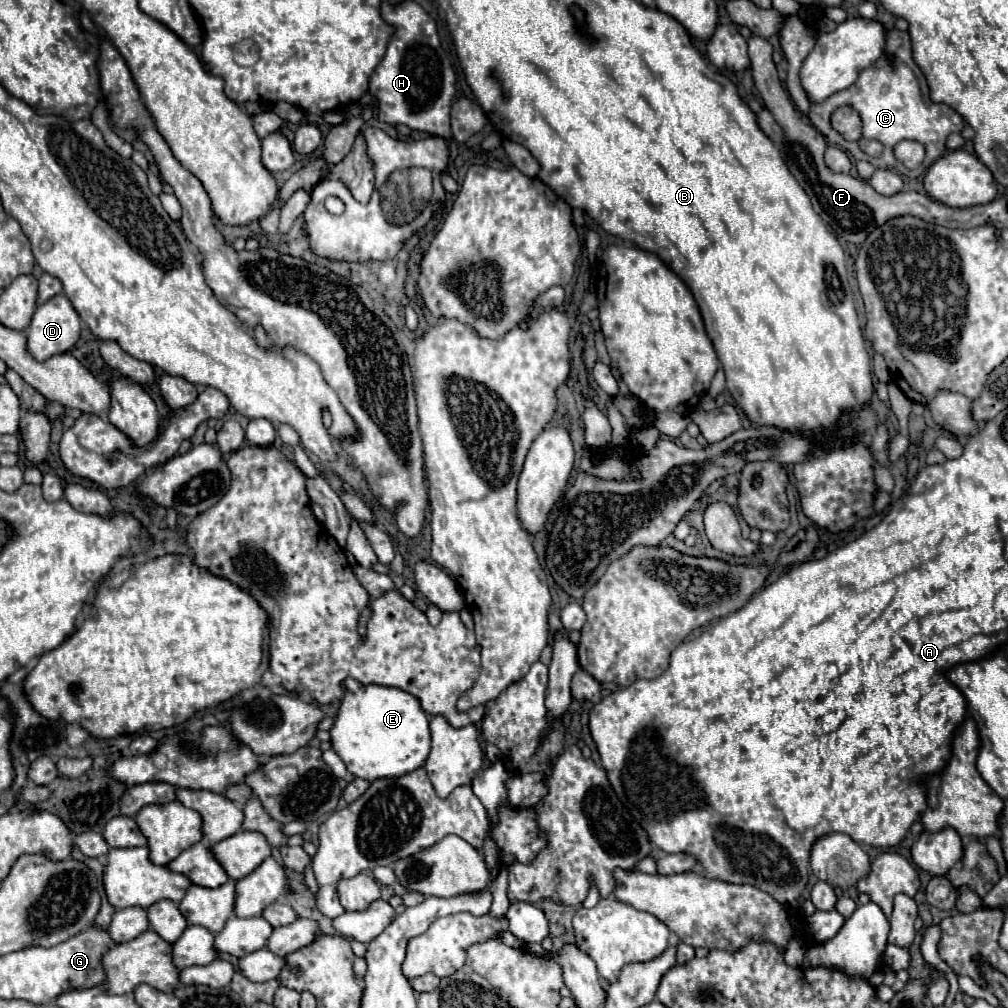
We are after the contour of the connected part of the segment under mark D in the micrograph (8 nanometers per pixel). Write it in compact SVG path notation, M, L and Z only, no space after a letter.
M61 293L37 307L27 329L27 349L37 361L67 353L81 335L81 319L71 301Z

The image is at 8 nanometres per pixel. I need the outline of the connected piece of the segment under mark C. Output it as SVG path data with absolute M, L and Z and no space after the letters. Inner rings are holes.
M891 29L885 35L883 65L875 65L875 67L863 69L861 75L859 75L859 79L851 87L847 87L847 89L835 93L835 95L831 95L823 103L813 103L811 105L811 111L809 111L809 119L811 119L813 127L817 131L821 131L821 135L825 135L825 139L829 143L839 145L851 157L865 159L865 161L869 161L877 169L895 169L895 171L899 171L901 175L905 175L909 179L917 179L921 173L925 173L929 169L929 165L937 157L941 157L941 153L945 151L947 137L951 133L961 133L963 127L965 127L963 117L957 111L953 111L949 105L933 103L933 101L925 99L925 95L921 91L921 83L919 83L917 73L919 73L919 69L917 69L917 65L913 61L913 55L911 55L911 39L909 39L909 33ZM841 105L851 105L855 111L859 111L861 121L863 121L863 137L865 139L877 139L877 141L883 143L883 155L881 157L869 157L869 155L861 153L861 149L859 149L857 143L845 141L837 131L831 129L829 117ZM905 139L919 141L925 147L925 151L927 151L923 165L917 167L917 169L913 169L913 171L905 169L893 157L893 147L899 141L905 141Z

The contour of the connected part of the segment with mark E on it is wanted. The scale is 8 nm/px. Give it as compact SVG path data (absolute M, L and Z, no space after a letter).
M355 679L345 681L345 697L331 729L333 751L347 769L361 779L391 779L423 767L431 751L427 713L415 695L383 685L363 685Z

